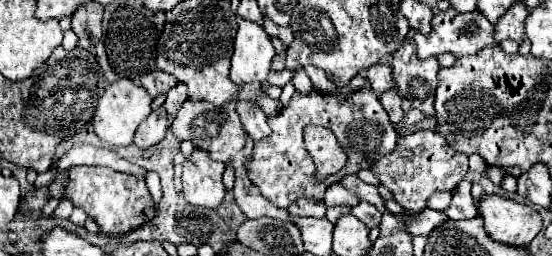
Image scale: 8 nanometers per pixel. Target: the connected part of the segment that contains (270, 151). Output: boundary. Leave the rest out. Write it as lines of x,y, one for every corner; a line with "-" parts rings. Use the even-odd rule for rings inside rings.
357,90
347,98
343,98
341,94
329,96
313,92
309,96
303,96
301,92
295,92
291,102
277,116
271,116
267,122
271,128
271,136
255,142
251,162
247,162
245,168
247,178
261,190
261,194
281,208
287,208
303,196
323,200
323,192
331,184
341,182
347,174
357,174
363,168
371,168
371,162
393,152
397,144
397,132
389,122
389,116
385,114
379,98
371,90
-
309,124
329,128
337,136
339,146
347,152
345,166
337,174
325,178
323,182
315,178
315,164
311,156
305,156
307,152
303,144
303,128

